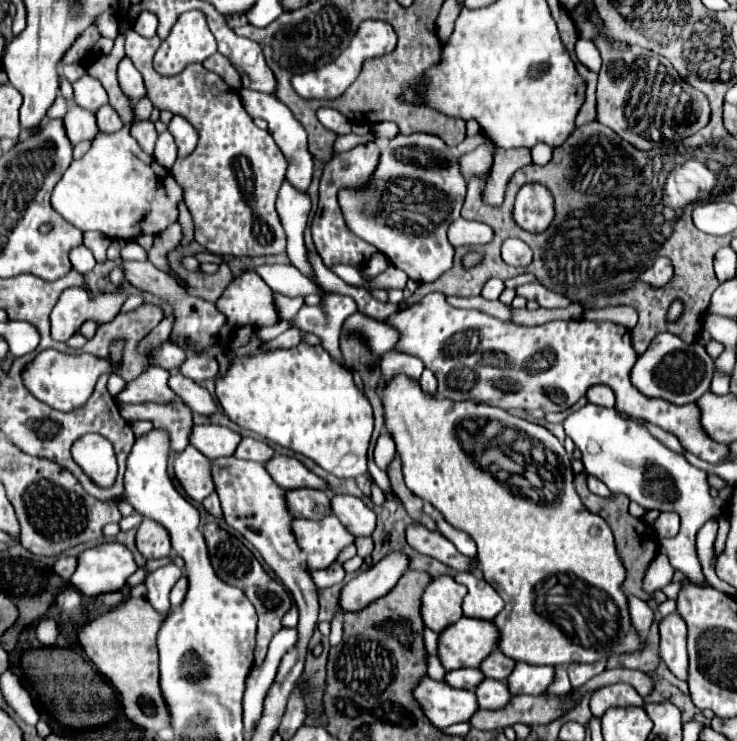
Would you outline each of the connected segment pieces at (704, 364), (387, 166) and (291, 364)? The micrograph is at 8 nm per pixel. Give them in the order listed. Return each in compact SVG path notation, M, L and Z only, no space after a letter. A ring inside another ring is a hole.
M659 334L631 370L631 384L647 398L661 398L671 404L697 402L709 390L713 378L713 358L703 346L687 346L673 334Z
M397 134L389 140L389 144L381 150L379 164L371 174L369 182L361 188L343 188L339 190L339 206L343 210L345 224L355 236L375 246L383 252L389 262L407 272L407 276L415 282L433 282L443 272L453 266L455 248L447 237L447 226L455 222L461 214L461 206L465 200L467 184L459 174L457 158L453 156L451 148L441 142L441 138L431 134L411 134L403 136Z
M237 328L229 352L235 356L231 370L217 380L217 398L225 414L239 424L241 428L253 430L269 442L275 442L283 448L299 452L315 460L323 470L339 478L357 478L367 472L367 446L373 432L373 410L369 400L353 384L351 372L341 368L321 346L299 344L287 350L259 352L257 346L251 346L251 330L255 328Z

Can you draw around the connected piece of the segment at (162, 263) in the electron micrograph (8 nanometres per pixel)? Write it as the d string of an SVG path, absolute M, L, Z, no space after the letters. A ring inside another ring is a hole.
M179 222L170 225L161 234L155 236L151 250L147 250L147 258L159 268L159 270L173 270L169 266L167 254L176 248L182 240L183 232Z

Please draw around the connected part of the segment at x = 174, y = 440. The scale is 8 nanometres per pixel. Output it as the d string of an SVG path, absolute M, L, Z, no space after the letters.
M183 400L157 406L157 404L123 404L120 406L121 416L128 422L139 420L151 420L157 430L165 430L169 434L169 444L175 454L185 450L189 444L189 426L191 422L191 410L185 406Z

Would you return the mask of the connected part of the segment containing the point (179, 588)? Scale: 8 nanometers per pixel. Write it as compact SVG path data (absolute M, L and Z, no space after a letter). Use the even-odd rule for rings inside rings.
M181 576L181 578L177 580L177 584L173 586L171 594L169 594L169 600L171 600L171 606L173 606L173 608L181 606L181 602L183 602L183 598L185 598L185 586L187 586L187 578Z

